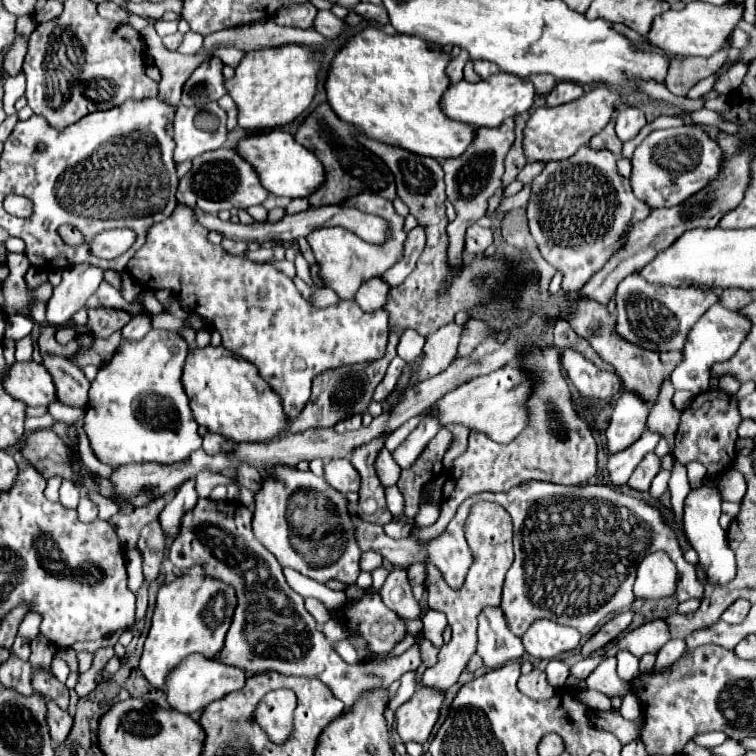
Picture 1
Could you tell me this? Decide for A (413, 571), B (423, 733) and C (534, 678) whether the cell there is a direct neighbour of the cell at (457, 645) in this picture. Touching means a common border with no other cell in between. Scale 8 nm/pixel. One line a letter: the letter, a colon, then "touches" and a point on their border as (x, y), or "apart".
A: touches (426, 574)
B: touches (431, 689)
C: apart

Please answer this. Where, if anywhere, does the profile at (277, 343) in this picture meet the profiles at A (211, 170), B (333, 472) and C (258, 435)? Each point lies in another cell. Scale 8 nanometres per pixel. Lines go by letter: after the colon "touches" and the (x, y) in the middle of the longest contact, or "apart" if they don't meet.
A: touches (188, 206)
B: apart
C: touches (261, 376)

